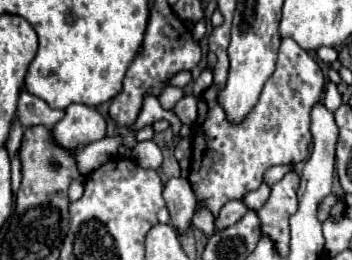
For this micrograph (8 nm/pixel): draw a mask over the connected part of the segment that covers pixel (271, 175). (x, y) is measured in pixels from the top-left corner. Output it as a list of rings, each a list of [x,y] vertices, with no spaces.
[[[276,165],[276,167],[268,169],[268,171],[264,173],[264,183],[266,183],[266,185],[274,185],[274,183],[280,181],[290,169],[294,169],[294,165]]]

